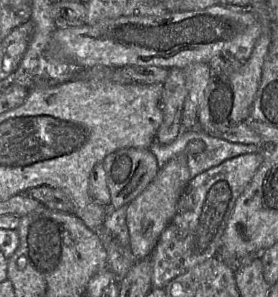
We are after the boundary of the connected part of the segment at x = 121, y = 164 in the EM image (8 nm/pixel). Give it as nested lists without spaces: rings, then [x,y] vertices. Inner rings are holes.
[[[123,148],[102,162],[111,197],[111,207],[119,209],[134,201],[155,179],[160,168],[150,149]]]

